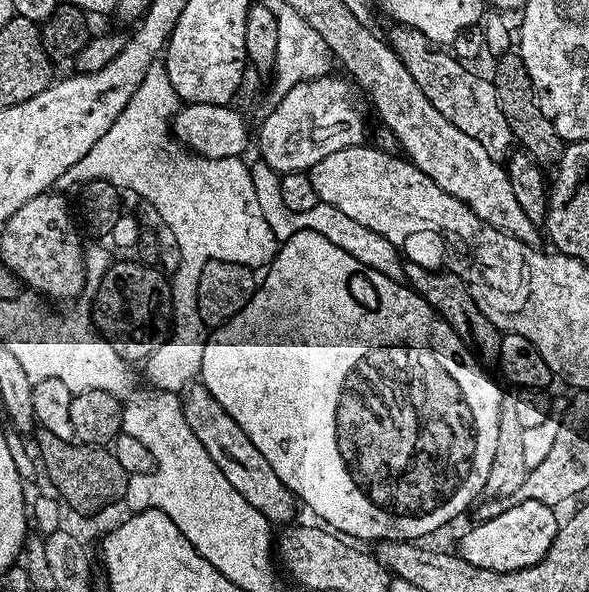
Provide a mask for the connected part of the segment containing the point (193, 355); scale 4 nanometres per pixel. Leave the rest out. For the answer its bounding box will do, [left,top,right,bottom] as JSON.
[58,65,277,392]

